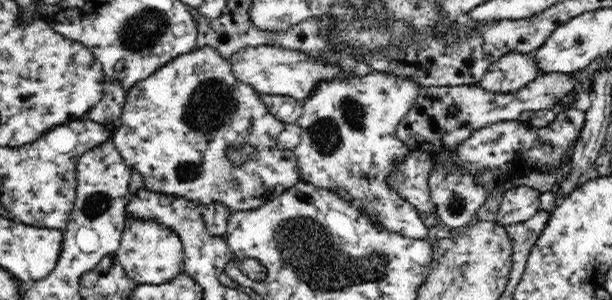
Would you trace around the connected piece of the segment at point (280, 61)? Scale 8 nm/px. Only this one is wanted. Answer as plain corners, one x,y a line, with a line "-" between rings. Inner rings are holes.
262,45
259,47
246,47
242,50
239,50
235,55
231,55
228,58
229,64
231,65
233,74
237,77
237,80
241,81
242,83
245,83
249,85
250,87
253,87
253,90
257,91
259,95
262,97
266,95
279,95
279,96
288,96
293,97
295,100
297,100
298,103
304,103
305,99
311,98
313,94
315,94
315,90
317,87
320,86
321,83
331,80
331,79
351,79
353,77
359,77
359,76
352,76
352,74
349,74
349,72
344,72
343,68
337,64
337,66
331,66
331,64
317,64
317,60
313,60
313,58
309,58
307,54
303,54
303,52
297,52
297,49
285,49
282,47
277,47
276,45

